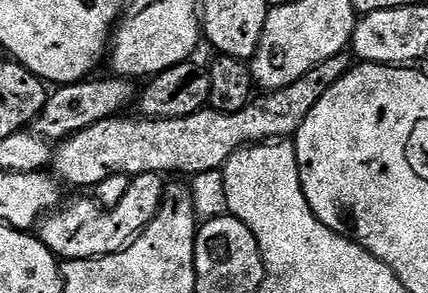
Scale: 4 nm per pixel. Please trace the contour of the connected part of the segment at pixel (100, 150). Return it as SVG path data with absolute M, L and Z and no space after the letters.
M351 52L334 55L306 71L302 79L281 89L261 92L261 97L253 96L240 113L220 113L214 108L205 107L194 115L178 119L154 119L139 115L117 115L102 119L94 123L94 127L86 127L72 137L65 137L55 146L51 172L65 186L77 185L88 191L119 173L134 178L147 173L195 175L202 171L223 170L230 155L249 143L288 139L296 134L314 103L318 103L318 99L322 99L322 95L326 95L334 83L343 79L353 65Z

